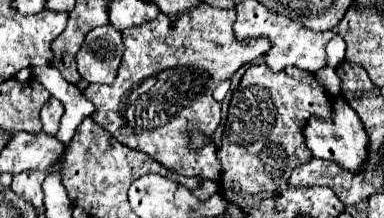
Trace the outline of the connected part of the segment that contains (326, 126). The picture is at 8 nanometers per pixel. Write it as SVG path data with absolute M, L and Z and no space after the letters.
M338 96L332 102L332 114L330 118L320 118L320 116L310 116L310 120L304 126L304 140L306 146L310 148L310 152L316 158L324 158L324 160L334 160L340 166L358 172L366 160L366 140L368 136L364 134L364 126L358 118L358 114Z

